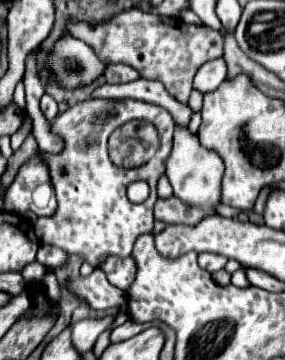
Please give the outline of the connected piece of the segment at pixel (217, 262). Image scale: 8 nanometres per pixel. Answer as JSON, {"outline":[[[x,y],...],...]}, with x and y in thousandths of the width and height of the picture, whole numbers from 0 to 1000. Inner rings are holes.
{"outline":[[[695,706],[695,739],[730,756],[765,756],[793,739],[793,717],[772,706]]]}

